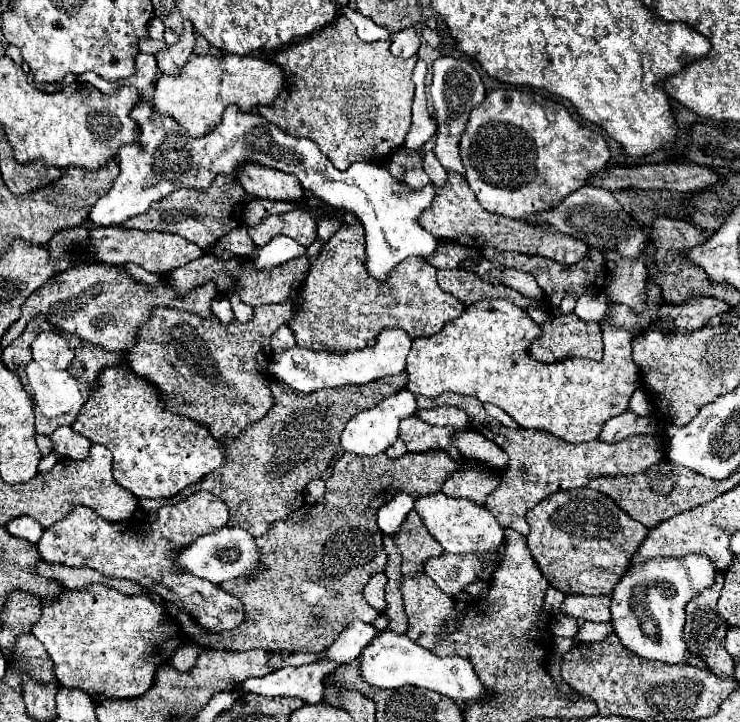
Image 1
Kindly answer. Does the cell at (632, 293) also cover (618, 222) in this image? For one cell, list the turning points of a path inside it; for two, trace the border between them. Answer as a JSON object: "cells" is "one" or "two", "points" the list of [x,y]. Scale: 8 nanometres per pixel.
{"cells":"two","points":[[604,252],[606,250],[617,250],[626,258],[637,258],[645,250]]}

